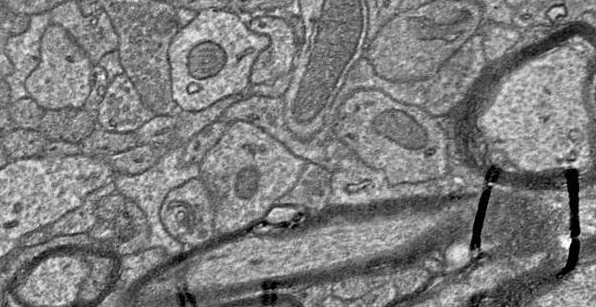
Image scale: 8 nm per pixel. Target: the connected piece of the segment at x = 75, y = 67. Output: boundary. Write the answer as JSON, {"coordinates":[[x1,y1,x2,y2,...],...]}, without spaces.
{"coordinates":[[50,23,40,44,40,62,25,81,30,97,44,110,83,108,92,88,92,63,85,52,58,24]]}

